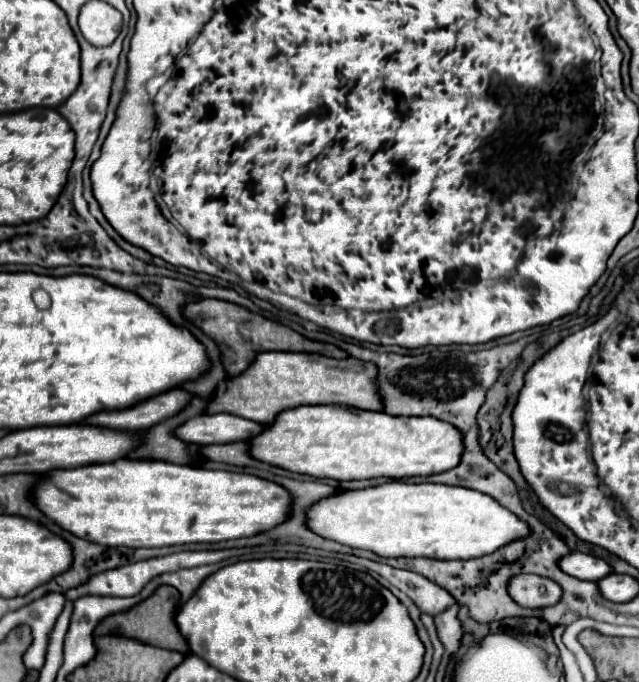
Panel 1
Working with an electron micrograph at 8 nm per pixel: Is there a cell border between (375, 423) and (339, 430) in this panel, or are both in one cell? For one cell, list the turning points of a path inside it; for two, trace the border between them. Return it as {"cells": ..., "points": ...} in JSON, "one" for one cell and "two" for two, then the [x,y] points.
{"cells":"one","points":[[357,430]]}

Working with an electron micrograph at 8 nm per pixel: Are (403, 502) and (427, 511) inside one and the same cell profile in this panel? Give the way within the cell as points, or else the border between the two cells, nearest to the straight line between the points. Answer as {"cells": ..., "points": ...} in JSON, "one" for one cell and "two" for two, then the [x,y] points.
{"cells":"one","points":[[415,508]]}

